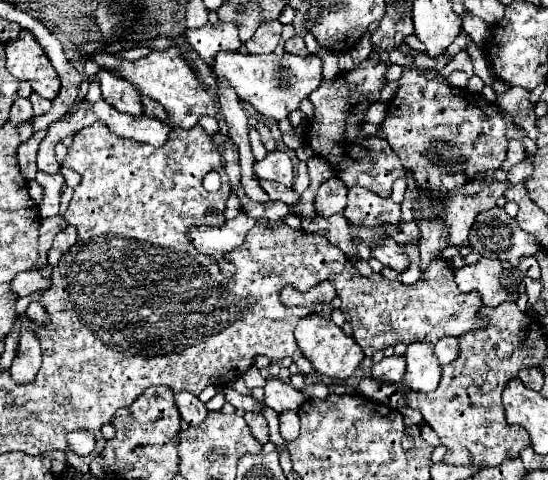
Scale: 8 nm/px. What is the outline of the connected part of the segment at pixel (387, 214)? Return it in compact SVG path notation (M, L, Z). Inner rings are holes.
M352 187L348 191L348 205L344 209L344 217L352 225L364 225L364 227L402 223L400 205L396 205L392 199L382 199L364 187Z

